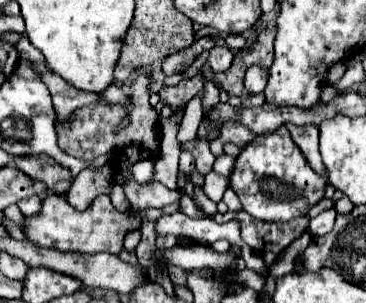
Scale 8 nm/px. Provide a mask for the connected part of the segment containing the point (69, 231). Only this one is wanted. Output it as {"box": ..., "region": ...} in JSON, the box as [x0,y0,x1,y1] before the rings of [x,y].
{"box":[23,195,141,253],"region":[[[47,195],[43,197],[43,205],[37,215],[25,217],[23,233],[35,245],[53,247],[59,251],[77,251],[77,253],[119,253],[123,249],[123,239],[127,231],[135,231],[141,227],[139,215],[133,213],[119,213],[113,205],[109,195],[99,195],[93,199],[93,205],[87,211],[75,211],[63,197]]]}

